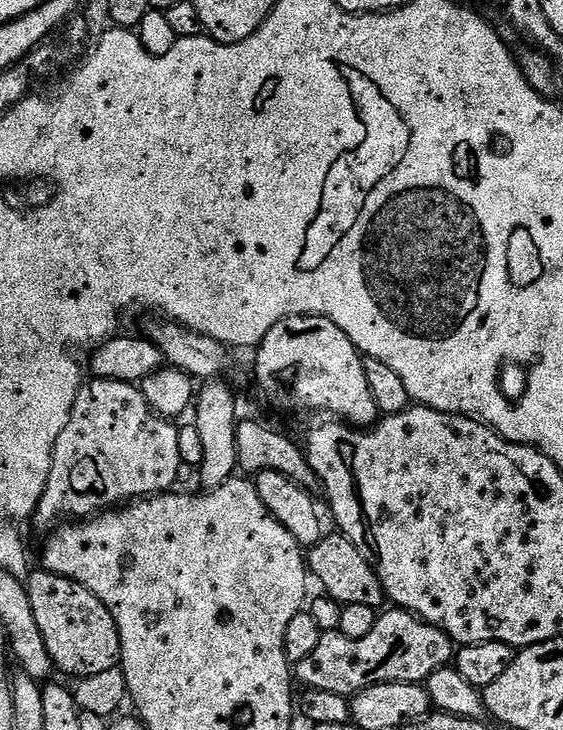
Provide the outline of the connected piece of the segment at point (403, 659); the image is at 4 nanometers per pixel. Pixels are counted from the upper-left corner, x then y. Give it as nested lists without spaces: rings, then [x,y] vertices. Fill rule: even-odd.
[[[384,610],[379,613],[374,622],[374,630],[370,630],[370,634],[366,634],[366,638],[346,638],[341,634],[341,632],[321,632],[320,637],[318,638],[318,646],[313,652],[308,655],[306,658],[302,658],[300,664],[295,665],[294,676],[297,681],[300,680],[305,685],[305,689],[322,692],[329,691],[330,694],[342,695],[347,698],[354,697],[358,695],[362,690],[366,690],[370,686],[378,686],[379,684],[385,684],[386,682],[402,682],[403,684],[424,684],[425,681],[428,681],[430,676],[435,672],[439,671],[440,668],[447,668],[453,663],[454,660],[454,641],[451,640],[449,636],[446,635],[442,630],[438,630],[433,624],[428,624],[425,620],[419,620],[417,616],[412,615],[410,612],[403,610]]]

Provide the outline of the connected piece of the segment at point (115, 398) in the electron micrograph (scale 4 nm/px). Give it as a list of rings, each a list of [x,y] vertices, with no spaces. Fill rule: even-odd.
[[[89,379],[80,389],[74,410],[70,410],[70,422],[66,422],[62,434],[58,434],[58,442],[52,451],[50,478],[34,513],[37,526],[48,530],[59,525],[62,518],[91,518],[134,500],[173,491],[177,487],[182,461],[178,454],[180,428],[172,424],[175,423],[171,419],[152,410],[137,385]]]

